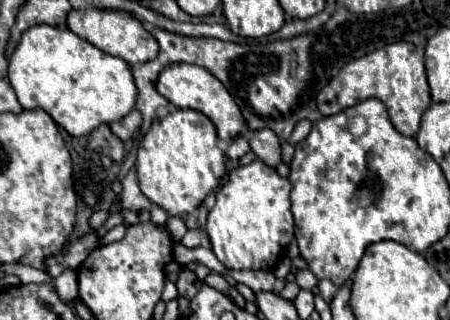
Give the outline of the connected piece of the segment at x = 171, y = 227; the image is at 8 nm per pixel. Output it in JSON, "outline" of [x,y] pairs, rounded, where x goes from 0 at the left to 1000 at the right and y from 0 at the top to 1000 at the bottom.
{"outline":[[[378,678],[371,688],[369,709],[387,753],[402,753],[413,731],[416,713],[407,691],[396,678]]]}

